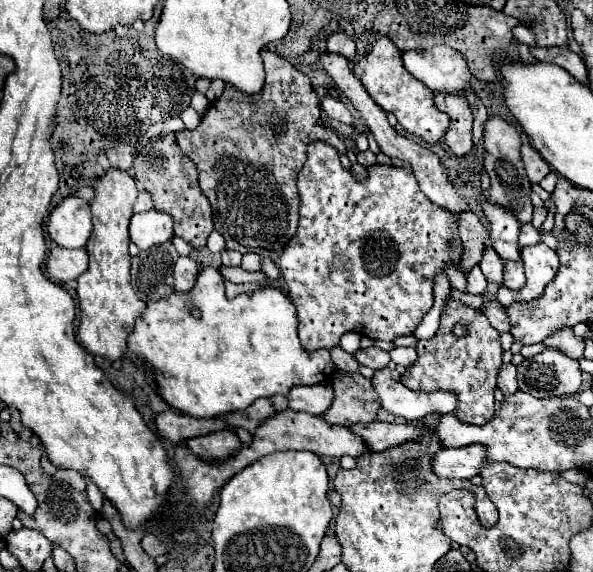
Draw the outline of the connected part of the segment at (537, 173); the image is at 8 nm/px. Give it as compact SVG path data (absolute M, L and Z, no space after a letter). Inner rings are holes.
M522 143L520 153L522 153L522 161L524 161L528 181L540 183L550 173L550 165L540 157L540 153L536 149L532 149L530 143Z

